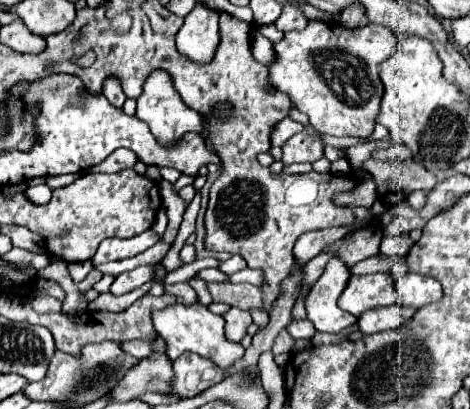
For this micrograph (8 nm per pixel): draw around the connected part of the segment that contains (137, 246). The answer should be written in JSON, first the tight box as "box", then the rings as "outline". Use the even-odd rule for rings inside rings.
{"box":[93,230,159,264],"outline":[[[147,230],[141,236],[135,236],[129,240],[107,238],[101,242],[97,254],[93,256],[93,264],[103,264],[103,262],[111,262],[111,260],[123,260],[123,258],[137,256],[137,254],[145,252],[147,248],[151,248],[157,240],[159,240],[159,236],[153,230]]]}

